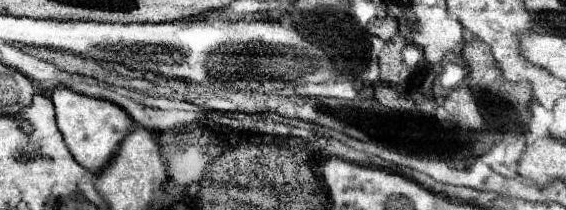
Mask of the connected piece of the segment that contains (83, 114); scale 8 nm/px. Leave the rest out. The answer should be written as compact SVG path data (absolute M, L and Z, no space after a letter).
M57 87L53 91L51 99L55 105L57 127L63 135L67 149L75 157L75 161L93 173L101 171L115 155L117 145L123 141L123 137L131 131L133 121L129 119L129 115L115 103L109 103L105 99L93 99L87 95L79 95L67 87Z

